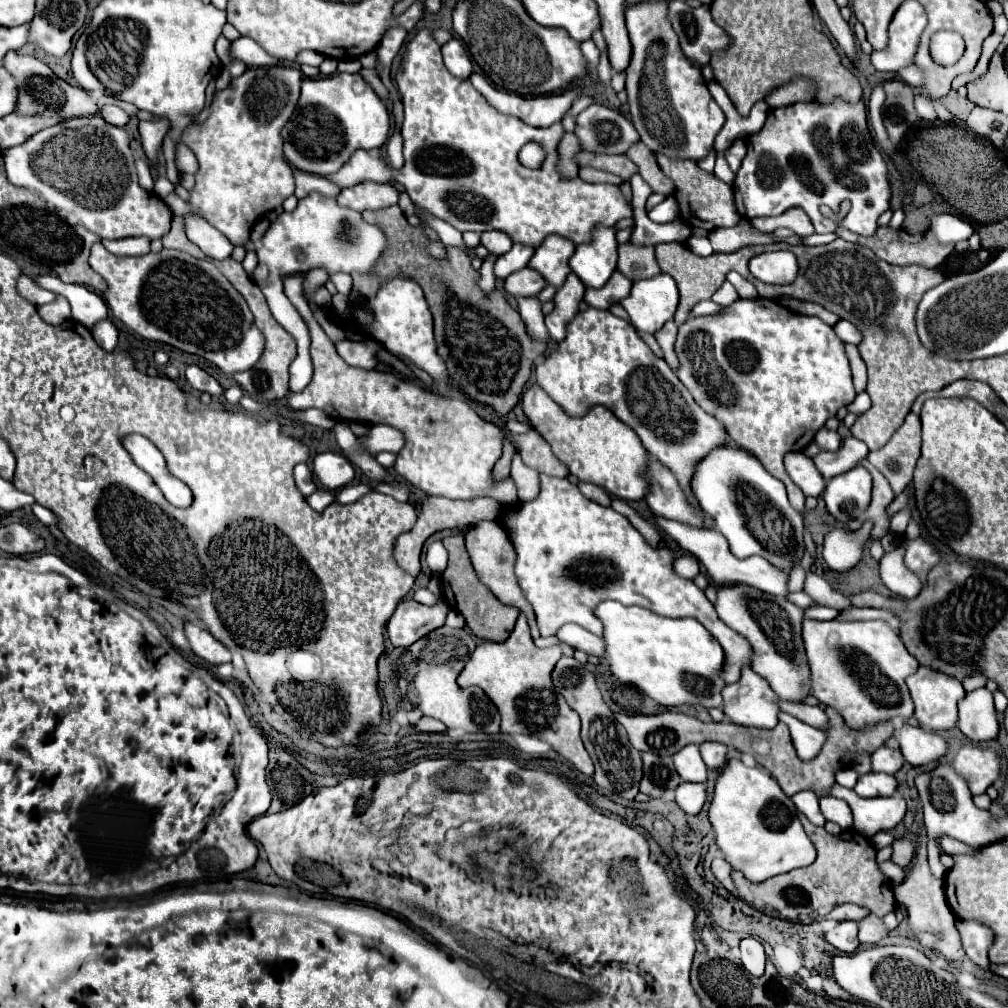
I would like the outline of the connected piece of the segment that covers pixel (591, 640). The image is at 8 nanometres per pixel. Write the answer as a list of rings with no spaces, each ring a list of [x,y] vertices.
[[[568,623],[568,625],[560,627],[556,637],[558,637],[560,643],[566,643],[566,645],[578,649],[578,651],[588,653],[588,655],[596,655],[596,657],[604,655],[604,641],[602,641],[602,637],[596,637],[590,631],[584,631],[582,627],[578,627],[578,625]]]

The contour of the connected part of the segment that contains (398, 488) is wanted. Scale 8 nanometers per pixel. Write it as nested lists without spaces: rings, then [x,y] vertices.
[[[380,483],[380,485],[376,487],[376,491],[384,493],[384,495],[390,495],[390,497],[394,497],[396,501],[402,501],[402,503],[406,503],[408,497],[410,497],[410,489],[408,489],[406,485],[402,485],[402,483],[398,483],[398,485],[384,485],[384,483]]]

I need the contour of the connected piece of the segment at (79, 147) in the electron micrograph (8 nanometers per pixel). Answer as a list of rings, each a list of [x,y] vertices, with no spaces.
[[[100,115],[74,117],[68,121],[60,121],[58,125],[52,125],[48,129],[42,129],[36,135],[28,137],[22,145],[8,149],[4,163],[6,163],[8,181],[12,185],[38,191],[54,207],[74,213],[86,229],[90,229],[102,239],[127,237],[160,239],[170,231],[170,223],[174,217],[170,207],[156,193],[144,191],[138,185],[138,175],[136,175],[132,151],[128,147],[126,131],[122,127],[106,125]]]

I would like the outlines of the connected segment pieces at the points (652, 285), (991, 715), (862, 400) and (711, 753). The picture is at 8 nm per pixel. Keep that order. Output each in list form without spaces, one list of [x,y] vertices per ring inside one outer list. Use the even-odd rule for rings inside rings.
[[[662,273],[646,281],[636,281],[620,305],[630,315],[636,329],[654,333],[674,317],[678,307],[678,289],[670,275]]]
[[[984,687],[966,693],[966,697],[958,703],[958,711],[958,727],[972,743],[994,741],[998,737],[998,721],[992,693]]]
[[[864,391],[864,393],[858,393],[856,399],[848,405],[848,411],[852,411],[854,415],[862,415],[868,407],[871,407],[871,404],[871,399],[868,397],[868,393]]]
[[[706,741],[706,743],[700,743],[698,749],[708,769],[720,769],[726,763],[726,745]]]

